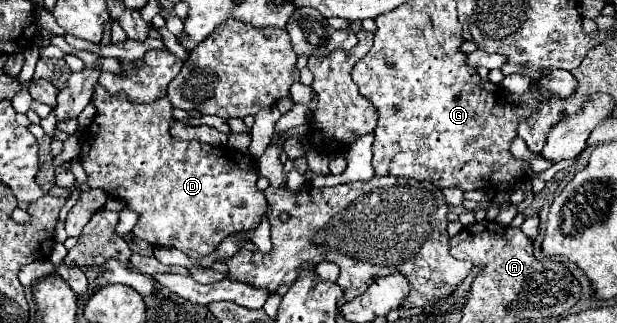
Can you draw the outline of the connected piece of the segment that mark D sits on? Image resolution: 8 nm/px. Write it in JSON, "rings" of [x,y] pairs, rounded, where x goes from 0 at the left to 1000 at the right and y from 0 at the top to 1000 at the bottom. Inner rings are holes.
{"rings":[[[152,263],[152,282],[149,282],[149,325],[156,331],[156,356],[146,381],[146,393],[139,399],[139,418],[133,424],[133,467],[130,467],[130,505],[143,542],[143,573],[146,579],[159,579],[159,585],[169,585],[178,610],[188,610],[194,616],[207,647],[217,647],[227,659],[227,684],[220,690],[217,703],[217,728],[224,740],[233,740],[240,746],[243,759],[250,765],[259,765],[259,759],[269,759],[269,765],[282,765],[295,783],[301,783],[308,802],[327,802],[334,789],[340,789],[357,752],[363,734],[376,728],[376,721],[386,721],[386,715],[408,715],[421,697],[428,659],[431,659],[431,616],[428,616],[428,598],[415,585],[415,560],[418,560],[418,536],[415,536],[415,511],[412,511],[412,492],[389,467],[376,467],[370,455],[344,455],[337,443],[324,443],[324,437],[285,437],[279,418],[276,418],[276,393],[279,381],[285,375],[282,356],[279,356],[279,337],[282,325],[276,319],[272,300],[263,300],[250,319],[240,319],[240,325],[227,325],[227,319],[204,319],[204,307],[198,307],[198,294],[178,294],[165,263]]]}

